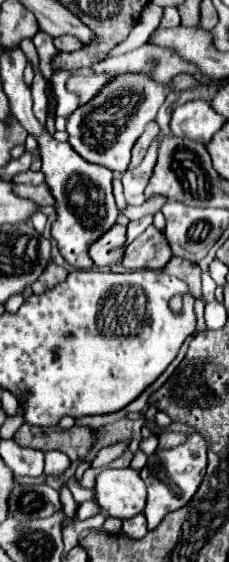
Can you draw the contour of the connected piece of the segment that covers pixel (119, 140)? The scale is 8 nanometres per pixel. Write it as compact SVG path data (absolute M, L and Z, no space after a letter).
M123 71L115 75L115 79L107 81L91 101L77 107L67 117L67 141L85 161L123 173L129 165L133 143L141 137L145 125L157 117L157 111L165 103L167 95L171 91L181 93L187 89L199 89L203 85L205 83L191 73L179 73L171 81L161 83L143 71Z

